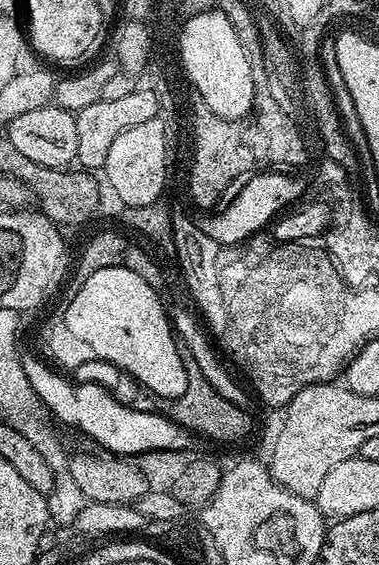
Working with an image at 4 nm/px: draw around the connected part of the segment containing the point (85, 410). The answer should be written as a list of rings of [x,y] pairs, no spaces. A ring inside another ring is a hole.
[[[77,382],[77,418],[81,418],[80,433],[95,440],[102,449],[119,456],[136,456],[147,451],[190,451],[195,442],[194,435],[189,430],[183,429],[177,422],[165,415],[154,411],[145,412],[121,404],[117,399],[107,394],[106,390],[97,384]]]

